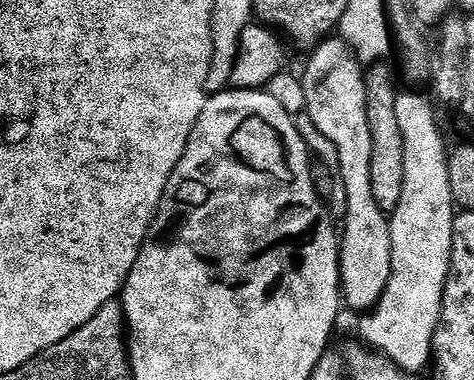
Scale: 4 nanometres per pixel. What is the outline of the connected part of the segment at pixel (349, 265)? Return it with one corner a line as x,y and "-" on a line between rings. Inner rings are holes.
331,36
318,43
309,51
306,67
300,70
304,84
305,117
312,120
314,127
332,144
338,153
337,177
344,184
346,212
340,222
340,249
338,251
338,267
342,273
342,302
361,312
373,311
382,298
386,281
390,278
392,264
392,236
390,220
386,213
376,204
372,197
372,132
368,132
368,112
366,111
366,80
364,70
349,49
338,36

